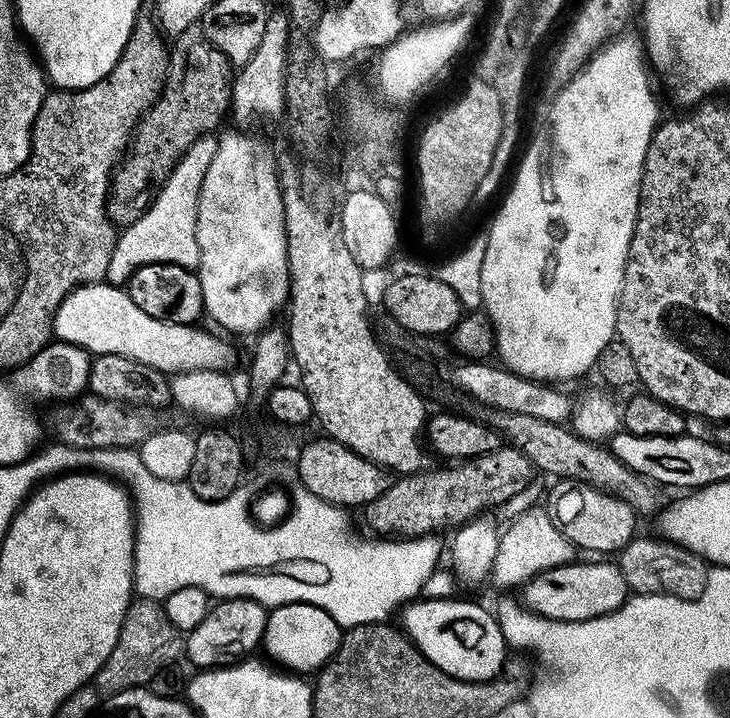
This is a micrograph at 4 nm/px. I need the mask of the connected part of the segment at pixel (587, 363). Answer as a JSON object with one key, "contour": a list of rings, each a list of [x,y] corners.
{"contour":[[[629,34],[617,35],[608,40],[599,51],[593,53],[572,81],[555,93],[556,101],[548,112],[548,128],[544,128],[528,144],[524,157],[520,160],[520,169],[516,172],[516,181],[512,189],[504,196],[492,225],[486,228],[488,245],[482,261],[481,302],[483,311],[492,323],[496,334],[495,355],[500,355],[499,363],[508,371],[525,376],[528,380],[541,382],[564,382],[576,380],[583,372],[591,373],[596,367],[598,354],[616,336],[616,303],[624,281],[624,267],[628,261],[628,251],[632,241],[632,231],[636,225],[636,215],[640,205],[640,183],[646,162],[646,150],[652,141],[652,133],[661,119],[660,108],[656,105],[656,96],[652,93],[652,80],[648,77],[649,65],[646,63],[644,45]]]}

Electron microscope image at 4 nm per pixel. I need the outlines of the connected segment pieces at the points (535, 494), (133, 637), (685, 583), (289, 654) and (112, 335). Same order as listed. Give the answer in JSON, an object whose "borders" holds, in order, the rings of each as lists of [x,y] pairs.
{"borders":[[[[529,486],[514,494],[502,506],[502,512],[508,516],[520,516],[508,528],[508,533],[500,536],[500,545],[494,558],[491,579],[497,580],[504,588],[523,586],[529,580],[535,578],[540,572],[545,572],[551,568],[557,568],[563,564],[571,564],[577,559],[578,549],[576,545],[568,541],[559,528],[556,527],[555,519],[547,511],[540,508],[532,508],[529,512],[524,512],[540,496],[536,486]]],[[[143,598],[133,599],[124,615],[122,630],[114,650],[110,650],[110,658],[96,671],[94,687],[105,697],[118,694],[122,690],[151,685],[154,674],[167,668],[173,662],[176,651],[181,651],[182,636],[171,624],[164,612],[163,603]]],[[[643,534],[637,535],[618,553],[622,578],[626,578],[629,589],[641,596],[673,596],[683,600],[697,600],[706,590],[710,565],[698,554],[671,543],[663,538],[651,540]]],[[[283,604],[269,611],[262,648],[263,651],[268,651],[269,661],[275,662],[289,673],[315,673],[340,649],[341,635],[340,624],[334,622],[334,618],[326,614],[326,610],[313,604]]],[[[101,282],[84,284],[76,288],[60,303],[56,317],[52,319],[52,331],[56,340],[64,340],[67,344],[76,344],[90,354],[122,354],[126,358],[134,358],[146,366],[165,374],[193,372],[194,370],[210,370],[219,372],[227,369],[228,352],[224,344],[216,336],[203,332],[200,326],[178,325],[162,322],[158,318],[150,318],[146,310],[134,306],[134,298],[130,298],[123,287]]]]}

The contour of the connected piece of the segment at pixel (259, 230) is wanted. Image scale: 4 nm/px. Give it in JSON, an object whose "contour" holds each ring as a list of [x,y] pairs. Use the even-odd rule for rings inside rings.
{"contour":[[[234,131],[219,137],[217,152],[202,182],[197,214],[198,275],[205,313],[230,332],[256,334],[269,327],[290,300],[292,275],[288,272],[288,231],[284,228],[284,198],[280,193],[278,163],[271,150],[262,141],[247,136],[247,131]]]}

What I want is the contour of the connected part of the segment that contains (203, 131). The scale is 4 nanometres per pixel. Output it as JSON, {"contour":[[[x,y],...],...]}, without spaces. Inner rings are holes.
{"contour":[[[208,46],[205,49],[205,52],[185,54],[184,76],[180,76],[176,62],[169,63],[168,77],[160,97],[136,123],[134,139],[110,181],[106,207],[108,218],[114,225],[127,226],[139,219],[142,209],[159,192],[194,142],[215,133],[224,115],[225,118],[229,115],[234,66],[217,48]]]}

